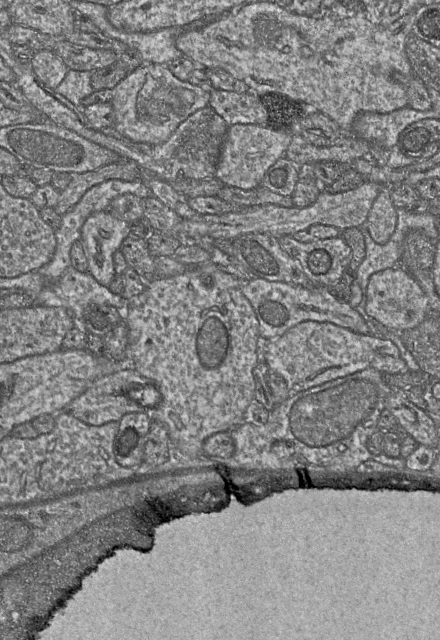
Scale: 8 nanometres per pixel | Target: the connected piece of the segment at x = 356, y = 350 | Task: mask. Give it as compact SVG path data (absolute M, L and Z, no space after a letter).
M303 321L282 336L269 340L262 359L271 371L284 378L291 393L297 393L366 369L371 366L371 360L377 354L400 357L399 349L389 339L355 333L330 322Z

